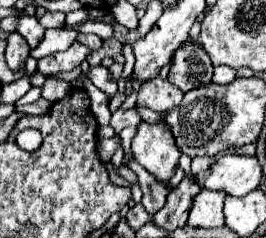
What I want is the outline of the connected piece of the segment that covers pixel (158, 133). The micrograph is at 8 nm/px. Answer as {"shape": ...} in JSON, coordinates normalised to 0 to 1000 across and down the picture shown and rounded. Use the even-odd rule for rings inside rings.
{"shape":[[[530,517],[492,601],[492,643],[598,769],[628,777],[673,676],[673,626],[620,517]]]}

